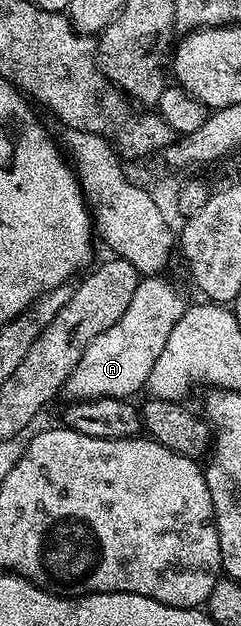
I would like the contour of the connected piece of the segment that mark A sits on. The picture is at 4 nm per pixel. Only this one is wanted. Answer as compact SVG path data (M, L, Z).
M158 275L156 277L142 276L137 290L131 299L131 304L127 306L127 311L123 311L123 316L119 318L119 323L114 323L112 327L107 327L103 335L95 335L91 343L87 343L87 351L83 351L83 359L75 363L75 371L67 379L63 390L66 398L74 401L90 401L96 397L120 397L122 399L132 398L132 393L144 390L149 383L149 376L155 367L156 360L163 352L163 347L167 344L167 337L174 330L175 323L179 322L187 306L187 300L168 281L168 276Z

